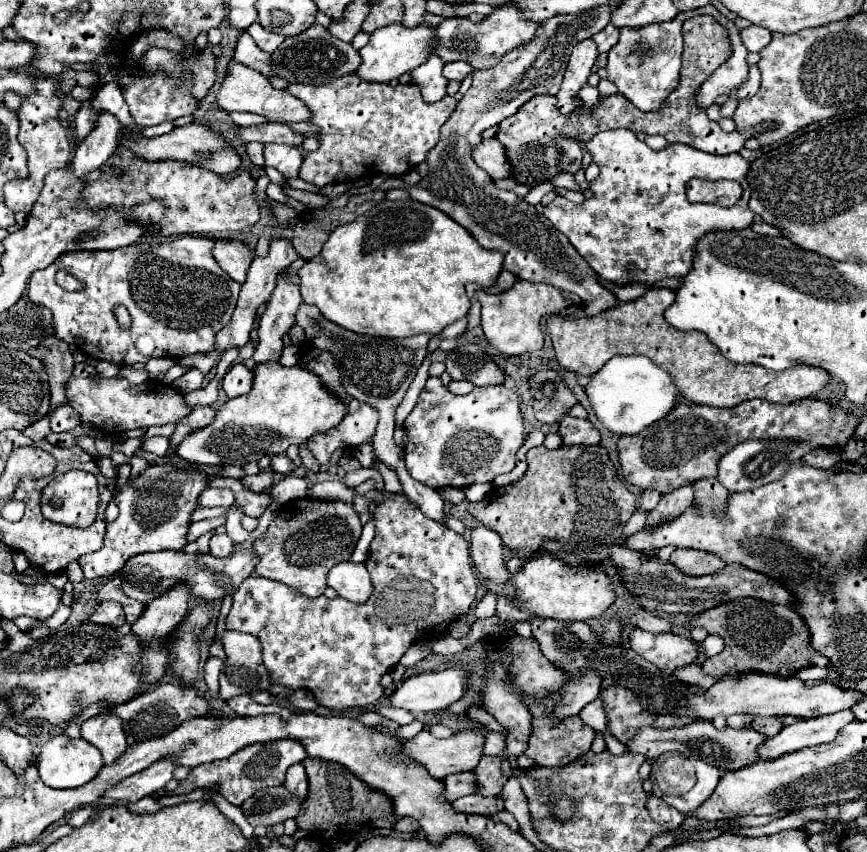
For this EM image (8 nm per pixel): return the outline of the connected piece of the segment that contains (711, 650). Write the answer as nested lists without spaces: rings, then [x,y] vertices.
[[[707,636],[701,644],[699,644],[699,652],[707,658],[717,656],[723,650],[723,640],[719,636]]]

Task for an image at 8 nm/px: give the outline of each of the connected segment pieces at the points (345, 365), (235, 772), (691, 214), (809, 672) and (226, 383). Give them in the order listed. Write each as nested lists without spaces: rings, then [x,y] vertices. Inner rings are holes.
[[[301,304],[301,308],[297,310],[297,324],[305,330],[305,336],[311,340],[311,344],[315,348],[327,350],[335,354],[337,366],[341,368],[341,380],[345,390],[349,392],[349,396],[371,404],[373,408],[379,410],[379,426],[377,426],[377,434],[373,436],[373,452],[377,456],[379,462],[383,462],[387,468],[391,468],[401,486],[403,486],[403,494],[415,502],[425,516],[443,522],[443,498],[439,496],[437,490],[413,480],[405,468],[405,460],[403,460],[403,448],[399,448],[393,442],[393,430],[395,430],[395,410],[399,408],[401,400],[405,398],[405,392],[409,388],[409,384],[415,378],[417,368],[421,366],[425,354],[427,354],[427,344],[431,340],[429,334],[419,334],[419,336],[411,336],[411,338],[375,338],[369,334],[355,334],[349,332],[329,320],[325,320],[321,316],[321,312],[313,306]]]
[[[277,740],[277,742],[255,744],[255,746],[235,752],[233,756],[229,756],[221,762],[209,762],[209,764],[191,768],[189,776],[181,782],[181,794],[193,792],[195,788],[207,788],[207,790],[221,794],[233,806],[241,806],[253,792],[269,788],[269,786],[281,786],[285,780],[287,768],[305,758],[307,758],[305,750],[295,740]]]
[[[631,130],[599,132],[585,146],[593,162],[601,170],[599,178],[589,184],[593,196],[583,204],[573,204],[571,200],[557,196],[549,206],[545,206],[545,216],[559,232],[563,232],[569,238],[569,242],[577,248],[577,252],[585,258],[585,262],[607,282],[617,282],[625,286],[629,280],[625,266],[629,264],[637,266],[633,280],[643,282],[645,286],[651,286],[663,278],[685,276],[685,272],[693,264],[693,246],[705,232],[713,228],[749,228],[753,224],[755,214],[747,206],[751,190],[745,180],[749,162],[743,160],[739,154],[713,156],[683,144],[669,144],[665,150],[655,152],[645,142],[637,140],[635,132]],[[691,178],[735,180],[743,186],[743,196],[733,208],[721,208],[715,204],[691,204],[685,200],[685,184]]]
[[[809,666],[809,668],[795,674],[795,678],[803,680],[803,682],[805,680],[823,680],[825,676],[827,676],[827,668],[817,668],[817,666]]]
[[[233,364],[229,372],[223,378],[223,390],[229,398],[237,398],[241,394],[247,394],[253,386],[253,370],[249,370],[243,364]]]

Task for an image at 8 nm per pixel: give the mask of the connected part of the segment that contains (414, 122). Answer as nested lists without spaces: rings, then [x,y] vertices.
[[[355,74],[341,76],[323,86],[289,84],[285,92],[297,96],[311,112],[309,122],[321,128],[317,132],[319,148],[315,152],[307,152],[299,170],[299,178],[315,184],[317,188],[325,188],[327,184],[337,184],[337,182],[351,182],[355,178],[373,178],[379,174],[403,176],[411,172],[413,168],[417,168],[421,162],[427,160],[429,150],[441,138],[441,132],[439,132],[441,126],[457,108],[457,100],[453,96],[445,96],[437,104],[427,104],[421,98],[421,92],[415,84],[405,84],[405,86],[403,84],[397,84],[397,86],[369,84],[369,82],[363,82]]]

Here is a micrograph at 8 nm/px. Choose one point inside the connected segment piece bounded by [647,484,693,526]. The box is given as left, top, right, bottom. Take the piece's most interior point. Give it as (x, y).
(672, 504)

